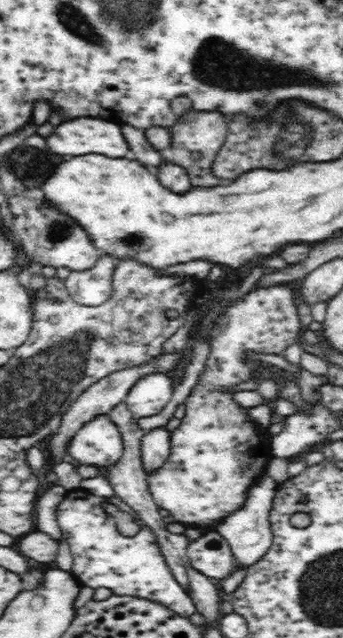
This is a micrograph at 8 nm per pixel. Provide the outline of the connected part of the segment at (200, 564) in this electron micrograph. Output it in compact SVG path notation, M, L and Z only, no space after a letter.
M219 532L198 537L188 545L187 555L193 567L208 578L225 579L240 567L230 543Z

